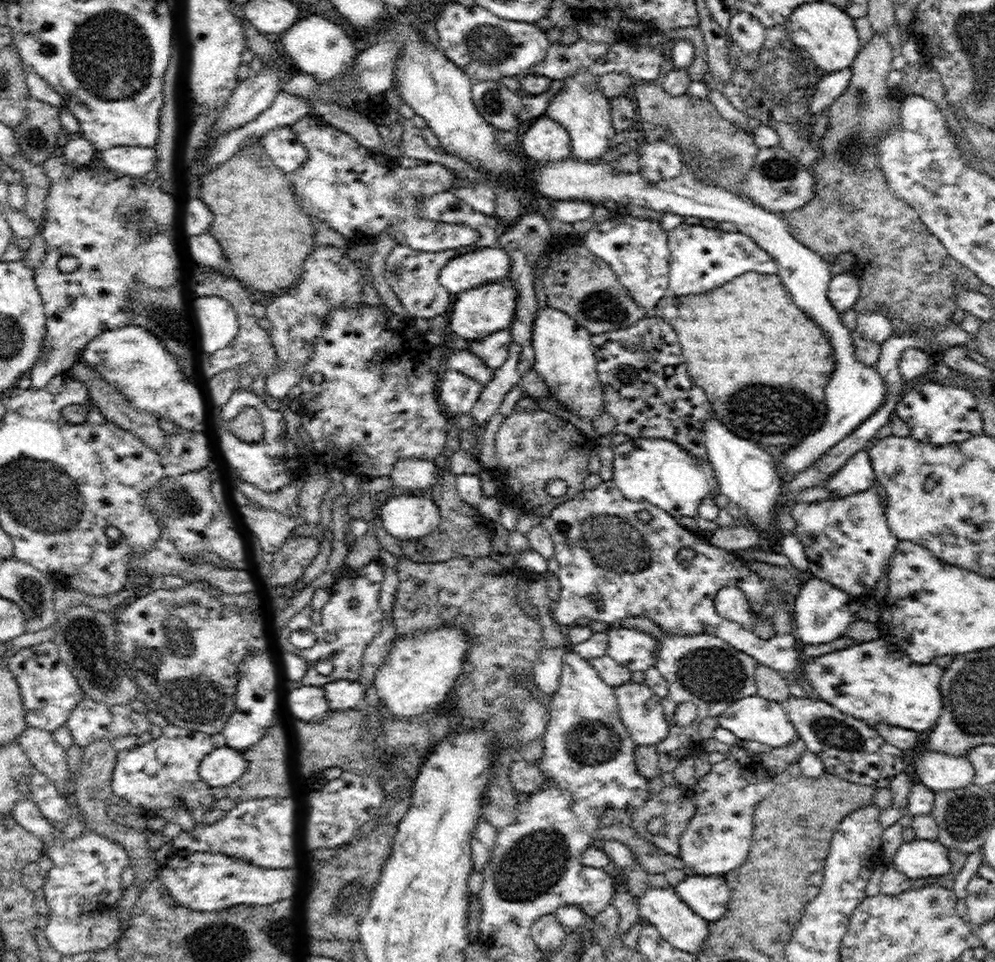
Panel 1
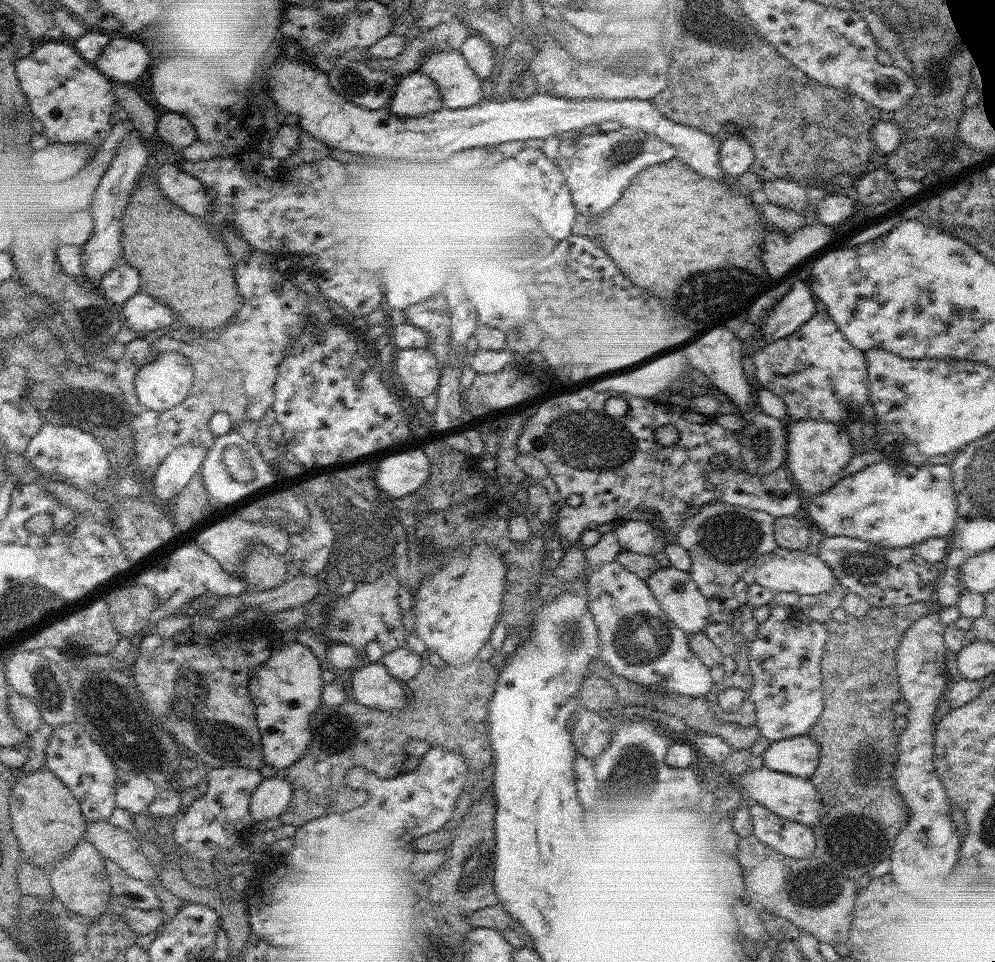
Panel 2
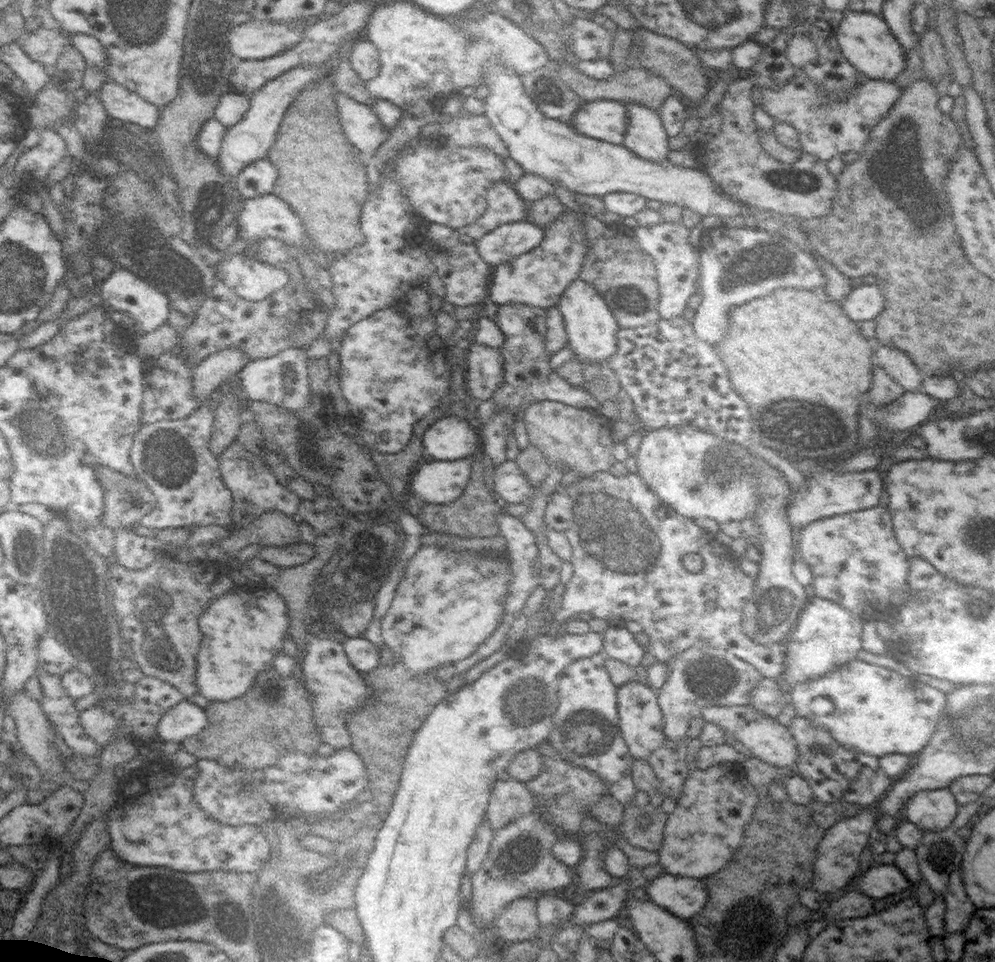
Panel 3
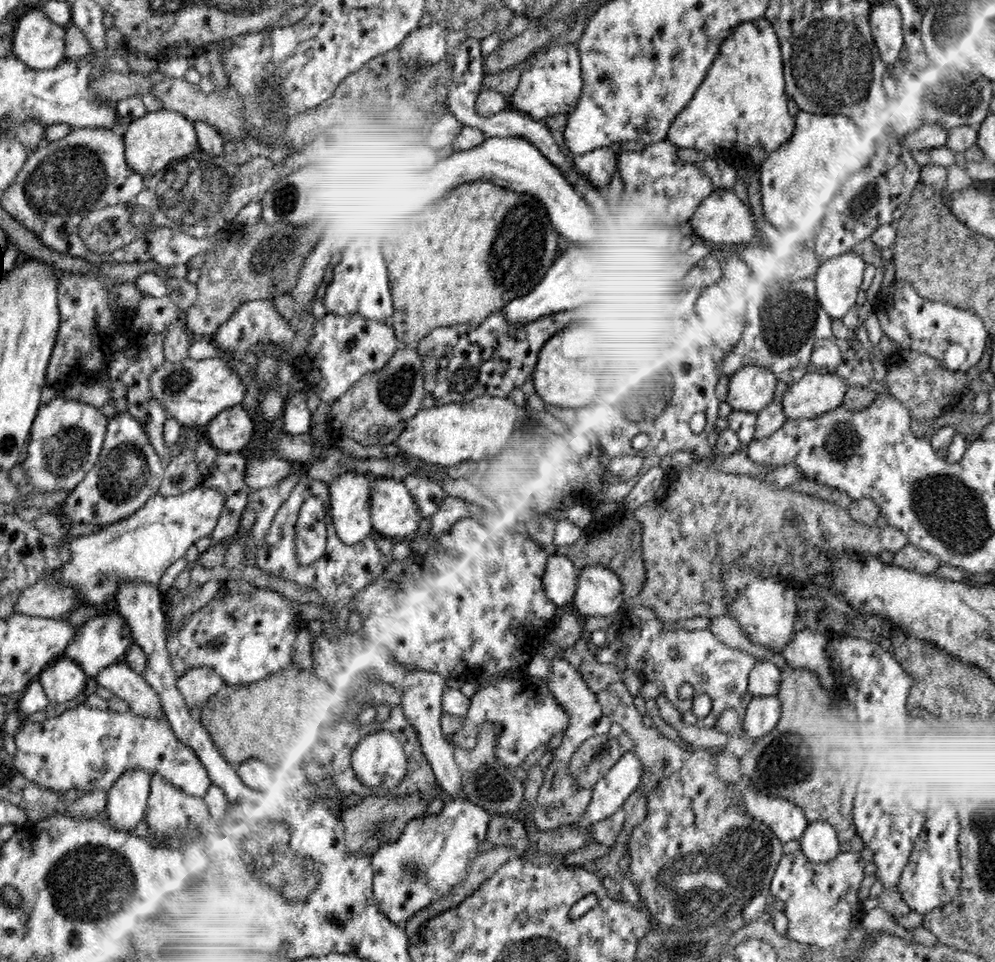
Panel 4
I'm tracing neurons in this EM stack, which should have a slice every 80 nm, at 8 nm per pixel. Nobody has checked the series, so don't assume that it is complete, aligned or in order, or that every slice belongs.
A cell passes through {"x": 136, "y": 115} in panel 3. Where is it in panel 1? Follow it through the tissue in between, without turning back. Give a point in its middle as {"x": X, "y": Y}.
{"x": 133, "y": 162}

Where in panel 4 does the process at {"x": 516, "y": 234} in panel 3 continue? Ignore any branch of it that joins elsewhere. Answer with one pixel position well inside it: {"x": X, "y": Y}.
{"x": 350, "y": 494}

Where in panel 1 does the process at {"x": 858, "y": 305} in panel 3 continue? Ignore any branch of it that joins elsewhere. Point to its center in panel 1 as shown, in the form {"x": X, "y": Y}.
{"x": 844, "y": 290}

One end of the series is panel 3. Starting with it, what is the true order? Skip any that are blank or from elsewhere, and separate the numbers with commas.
3, 2, 1, 4

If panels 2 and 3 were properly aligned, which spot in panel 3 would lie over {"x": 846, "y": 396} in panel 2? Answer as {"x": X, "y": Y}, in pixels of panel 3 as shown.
{"x": 874, "y": 592}

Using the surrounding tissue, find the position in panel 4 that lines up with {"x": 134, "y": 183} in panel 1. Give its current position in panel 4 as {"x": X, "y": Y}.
{"x": 225, "y": 858}

